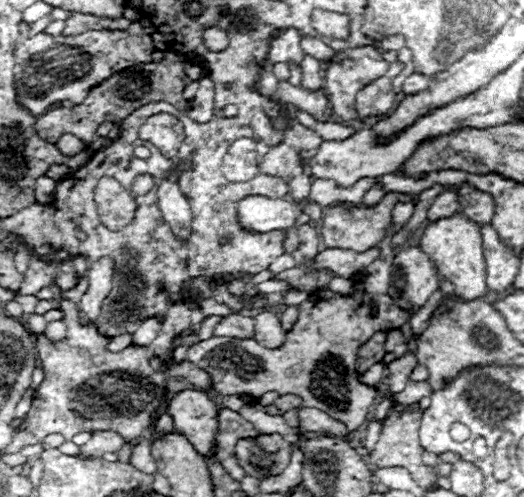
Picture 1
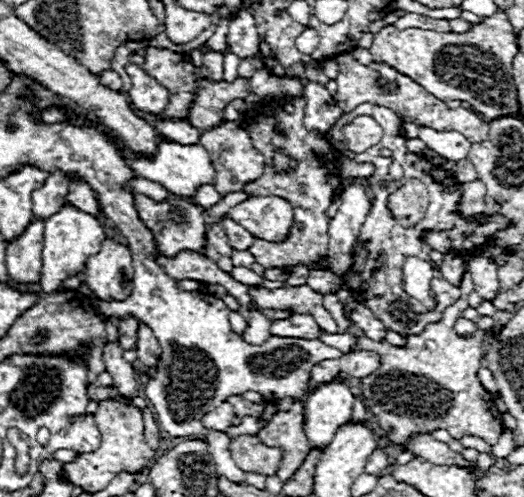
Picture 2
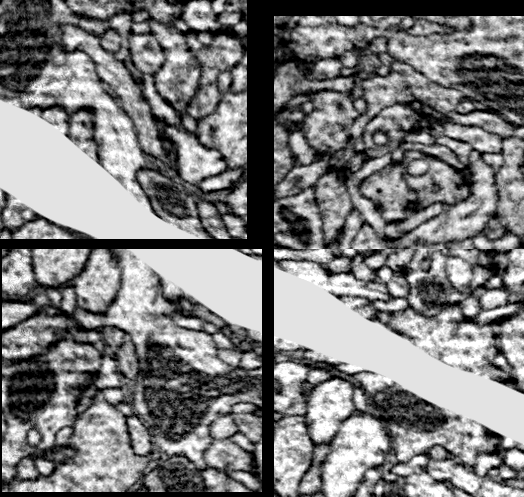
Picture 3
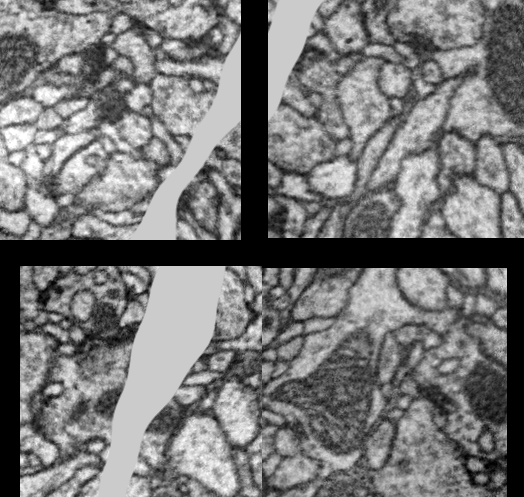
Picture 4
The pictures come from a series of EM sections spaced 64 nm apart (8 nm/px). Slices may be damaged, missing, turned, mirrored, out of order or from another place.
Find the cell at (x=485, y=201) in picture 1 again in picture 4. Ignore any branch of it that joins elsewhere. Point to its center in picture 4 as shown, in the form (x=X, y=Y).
(x=491, y=172)

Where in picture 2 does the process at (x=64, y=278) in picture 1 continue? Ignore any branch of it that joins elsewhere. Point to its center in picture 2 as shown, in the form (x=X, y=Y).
(x=452, y=270)

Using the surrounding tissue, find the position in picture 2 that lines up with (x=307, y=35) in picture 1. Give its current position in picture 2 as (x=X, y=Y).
(x=216, y=35)

